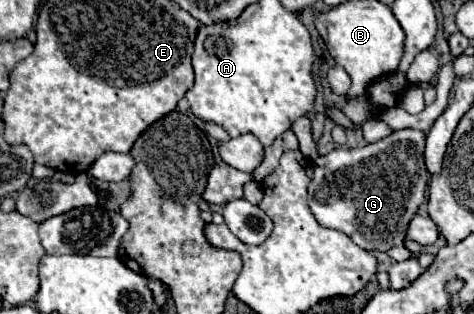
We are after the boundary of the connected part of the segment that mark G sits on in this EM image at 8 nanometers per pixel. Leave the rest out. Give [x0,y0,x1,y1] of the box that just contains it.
[309,129,427,251]

